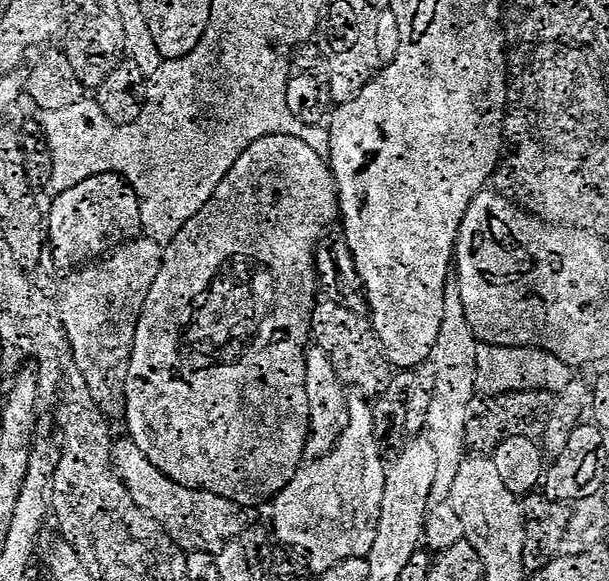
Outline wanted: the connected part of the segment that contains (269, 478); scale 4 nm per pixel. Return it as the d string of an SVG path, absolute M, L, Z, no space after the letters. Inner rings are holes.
M266 136L253 142L253 146L249 146L249 150L241 154L241 158L237 158L233 170L229 170L221 186L217 186L215 197L179 231L175 240L166 245L163 265L157 274L157 282L153 282L153 290L149 290L149 298L145 298L143 313L137 322L137 338L127 362L125 425L127 424L126 435L139 447L141 454L145 454L145 458L149 458L149 462L153 462L153 466L157 466L157 470L161 470L173 482L247 506L251 496L275 497L295 477L295 472L304 459L311 422L308 413L304 411L307 407L306 390L299 386L304 383L308 361L291 351L305 347L307 340L309 344L312 335L311 313L315 311L317 303L316 247L324 239L323 228L329 227L334 220L336 223L338 216L339 192L335 188L335 175L331 173L330 163L317 150L305 146L305 142L297 138ZM227 300L235 308L227 308ZM262 308L267 308L267 312L258 316L255 312Z

